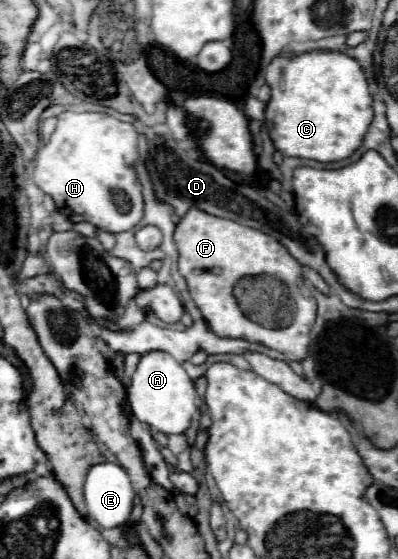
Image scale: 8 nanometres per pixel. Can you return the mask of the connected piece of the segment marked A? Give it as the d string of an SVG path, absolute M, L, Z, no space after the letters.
M149 351L141 355L131 385L127 387L127 401L133 409L133 415L141 423L147 423L151 429L157 429L167 435L187 431L191 417L197 411L193 381L185 373L183 365L177 363L165 351Z

